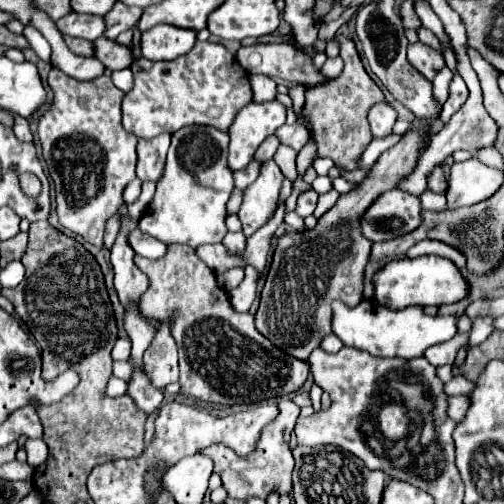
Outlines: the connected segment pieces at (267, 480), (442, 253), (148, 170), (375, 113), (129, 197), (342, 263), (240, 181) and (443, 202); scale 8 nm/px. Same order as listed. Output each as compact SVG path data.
M279 401L279 413L277 417L263 427L257 447L251 455L241 457L231 447L223 443L215 443L207 449L203 449L205 455L209 455L215 461L215 473L223 479L223 487L227 489L229 497L247 501L251 497L267 499L273 491L279 495L291 493L291 471L293 471L293 455L289 449L289 435L295 427L295 421L299 417L299 407L293 401Z
M425 239L425 241L419 241L417 245L413 245L413 247L407 251L407 257L421 257L421 255L447 257L447 259L451 259L461 271L463 271L463 267L465 267L465 257L463 257L457 249L453 249L453 247L449 247L449 245L441 243L441 241Z
M161 133L153 139L139 139L137 143L137 177L149 179L149 181L157 181L163 173L163 165L165 165L165 153L169 147L169 133Z
M377 103L369 111L369 125L375 139L385 139L393 135L395 121L397 121L397 113L389 103Z
M135 179L133 183L129 183L127 185L127 189L125 189L125 203L127 205L133 205L137 199L139 199L139 195L141 195L141 181L139 179Z
M427 125L411 129L395 147L387 149L377 159L369 177L355 191L339 195L335 207L317 221L315 229L287 233L279 239L261 291L261 305L255 315L257 331L261 331L261 335L265 335L275 347L281 347L287 355L305 361L331 331L331 301L341 299L347 305L357 305L361 301L363 271L369 261L371 243L361 235L359 219L373 199L395 189L399 179L415 169L415 163L429 145L429 139L431 129Z
M251 161L245 169L241 171L235 171L235 187L239 189L247 189L257 177L259 177L259 163L257 161Z
M426 190L420 197L421 208L423 210L443 211L447 209L447 200L444 194L437 194Z

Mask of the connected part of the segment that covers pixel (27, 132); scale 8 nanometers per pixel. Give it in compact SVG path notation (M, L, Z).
M15 117L15 127L13 127L13 131L15 131L15 137L21 139L21 143L31 143L31 141L33 141L33 135L31 135L31 129L29 129L27 119Z

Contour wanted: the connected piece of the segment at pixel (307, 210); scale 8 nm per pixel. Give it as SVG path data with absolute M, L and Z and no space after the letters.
M307 189L307 191L303 191L301 195L299 195L299 199L297 199L297 215L301 215L301 217L307 217L307 215L311 215L313 213L313 209L315 209L315 205L317 205L317 193L313 191L313 189Z

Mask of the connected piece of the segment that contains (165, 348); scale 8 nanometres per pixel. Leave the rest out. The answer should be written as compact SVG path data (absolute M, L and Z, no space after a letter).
M161 323L155 339L145 351L145 371L149 375L149 381L153 387L165 389L171 383L177 383L179 379L179 367L177 367L177 347L175 339L169 333L169 323Z

